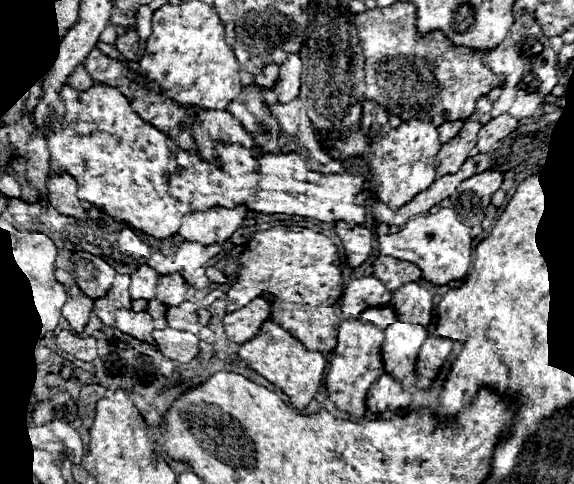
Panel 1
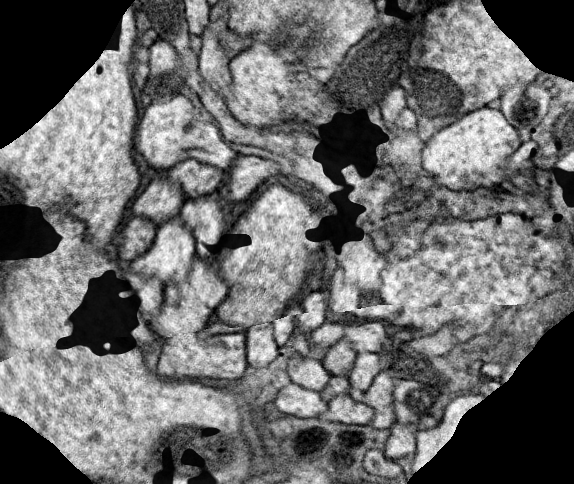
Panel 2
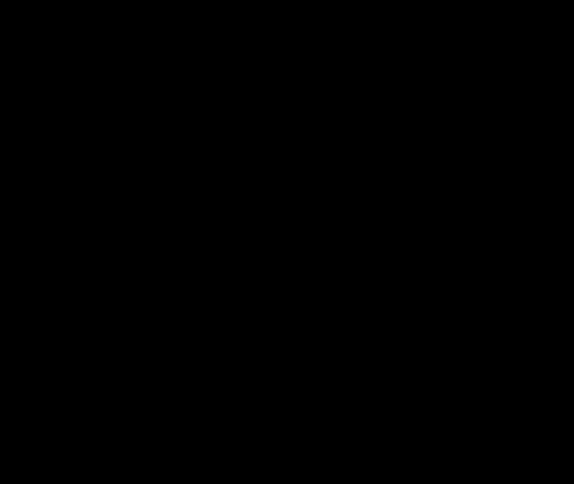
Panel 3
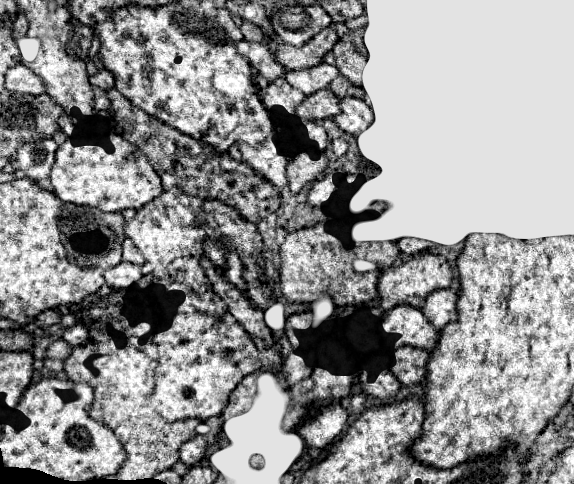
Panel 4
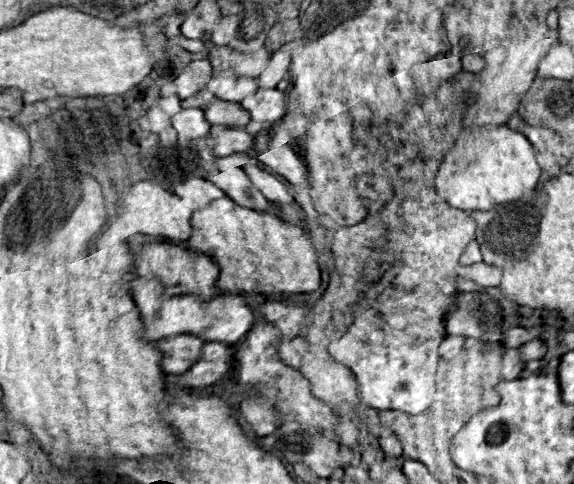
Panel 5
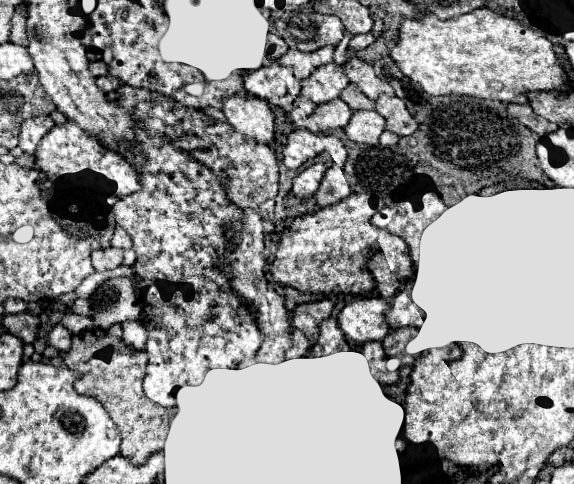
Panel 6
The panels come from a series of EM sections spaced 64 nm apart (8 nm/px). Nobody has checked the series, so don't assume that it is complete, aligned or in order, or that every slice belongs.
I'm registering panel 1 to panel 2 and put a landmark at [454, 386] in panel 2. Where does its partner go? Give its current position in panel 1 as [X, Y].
[30, 226]

